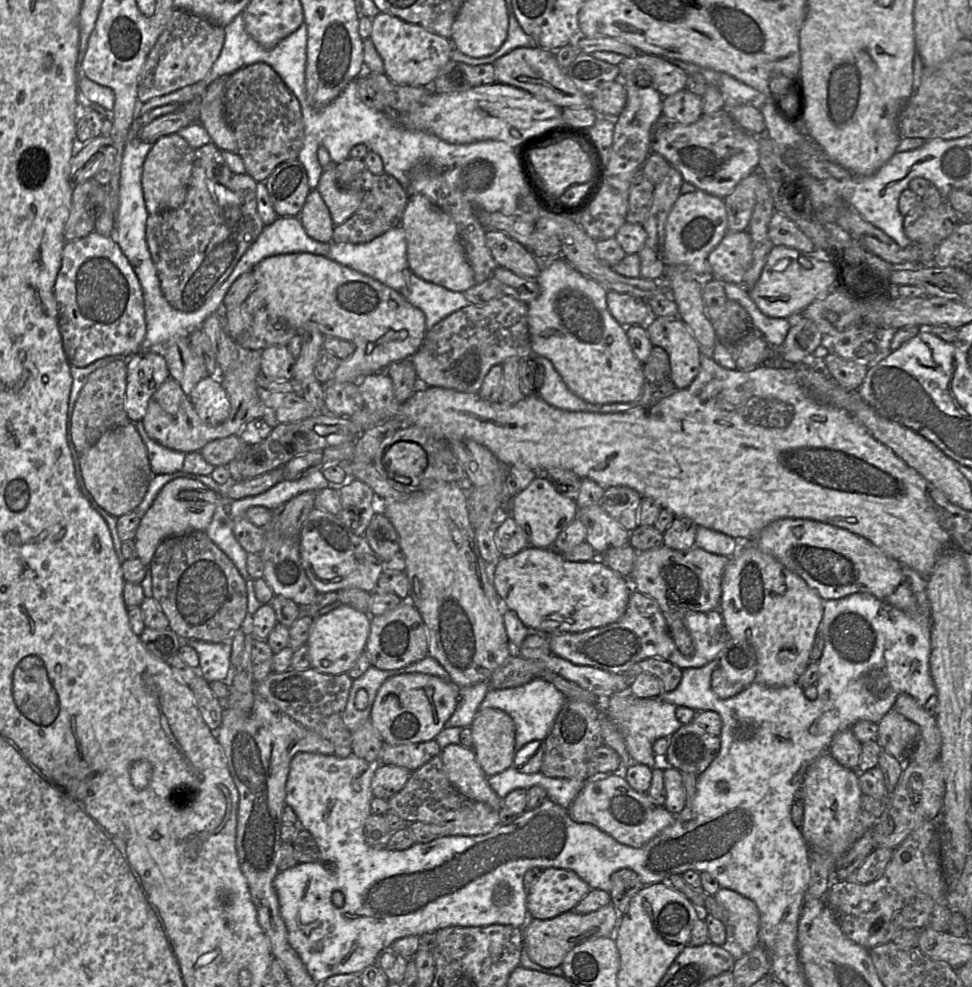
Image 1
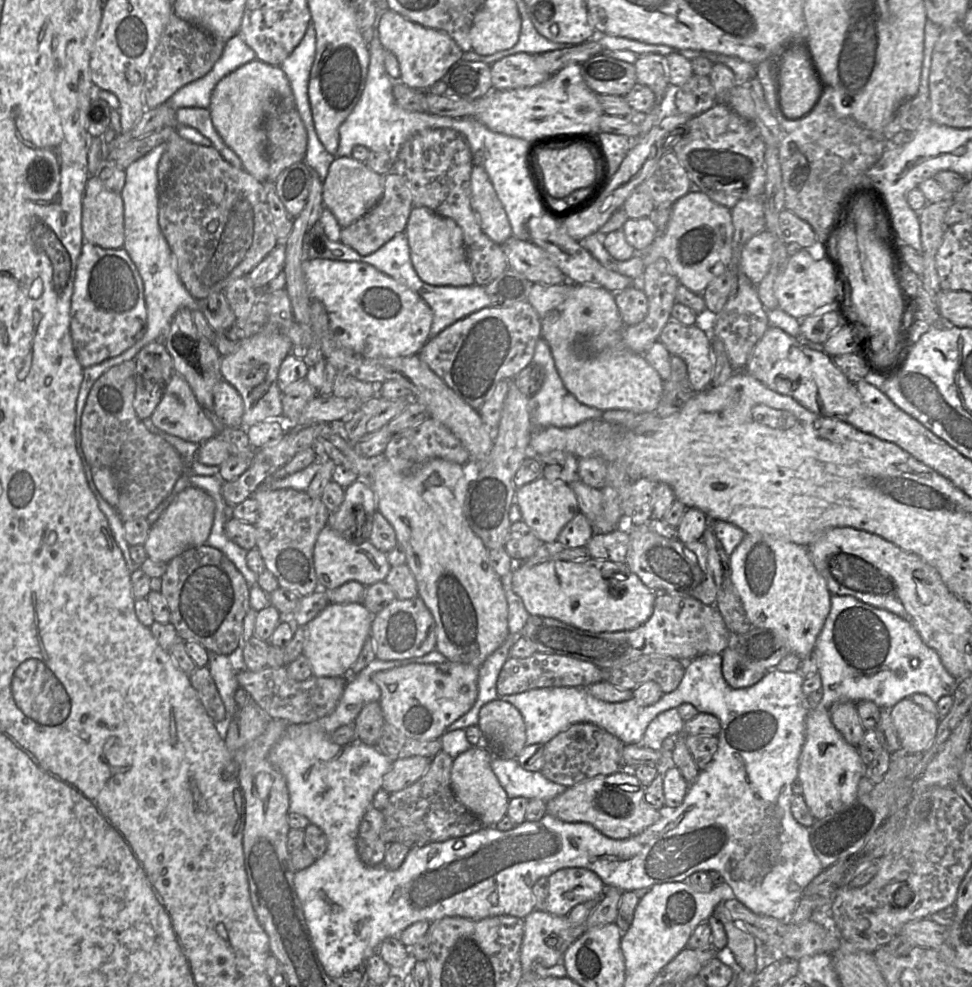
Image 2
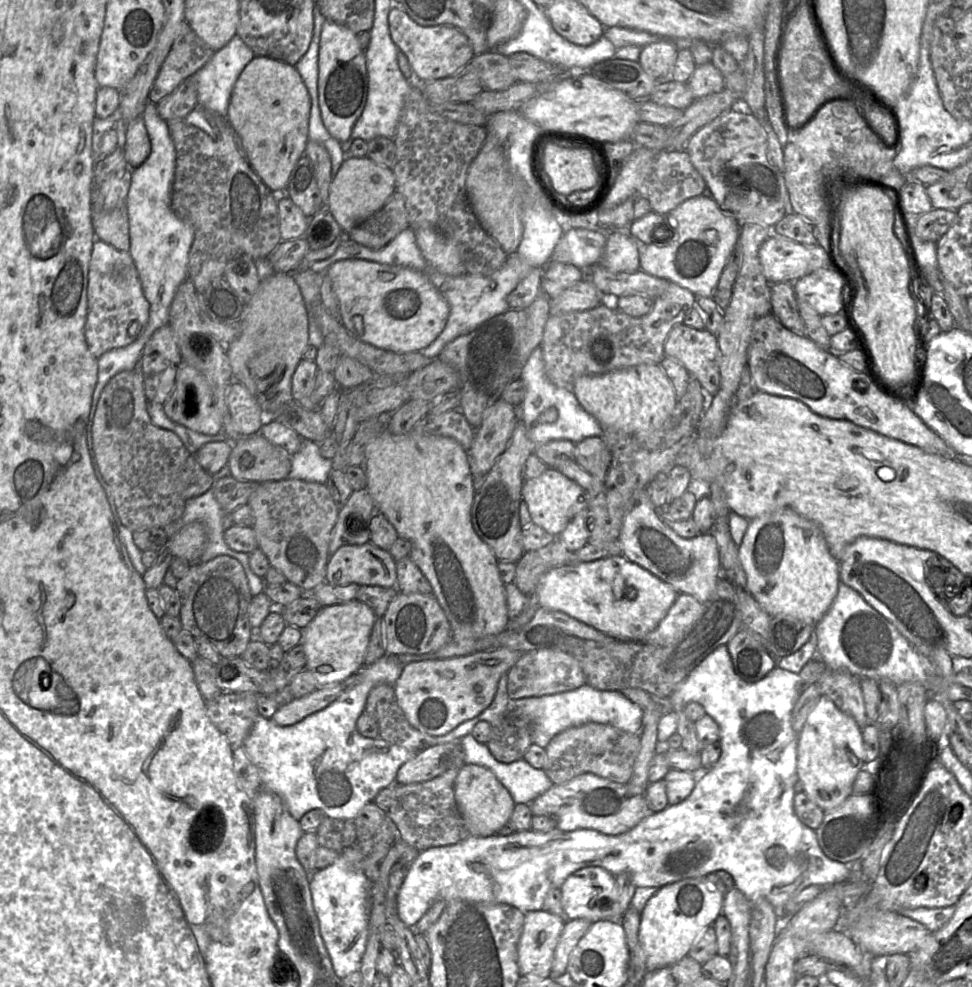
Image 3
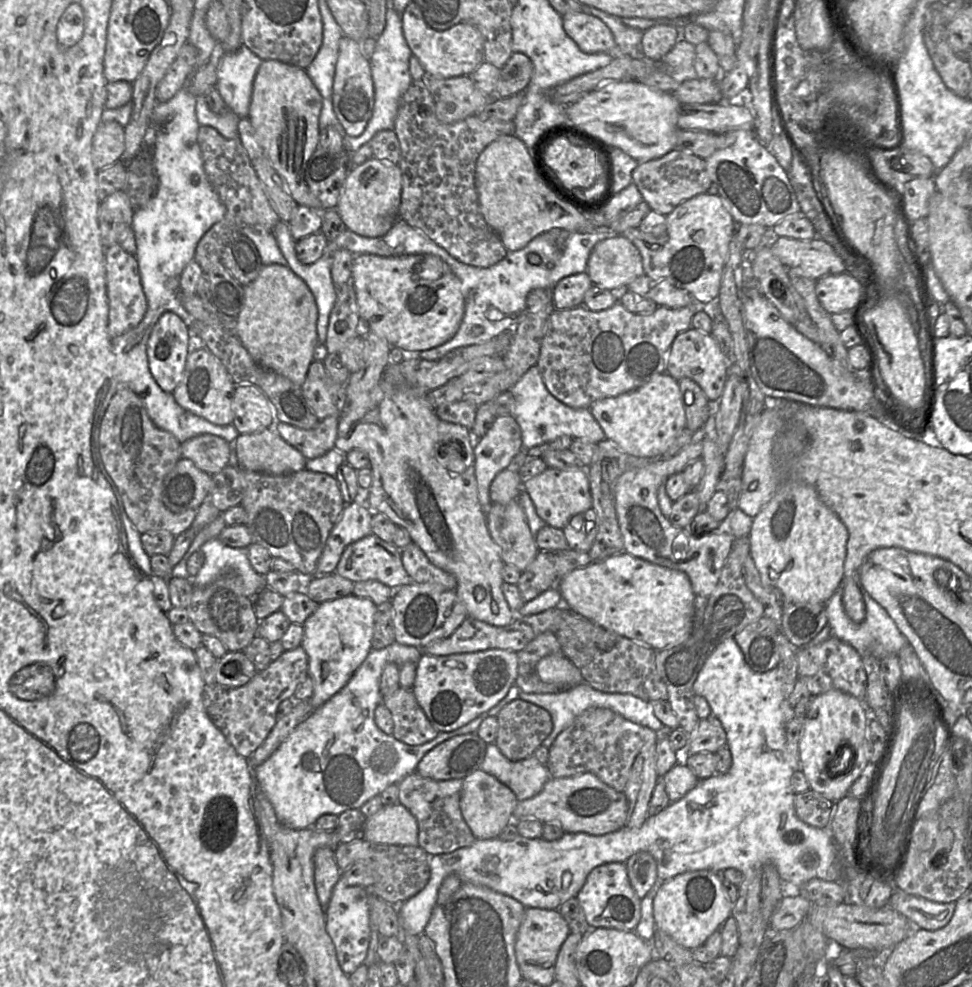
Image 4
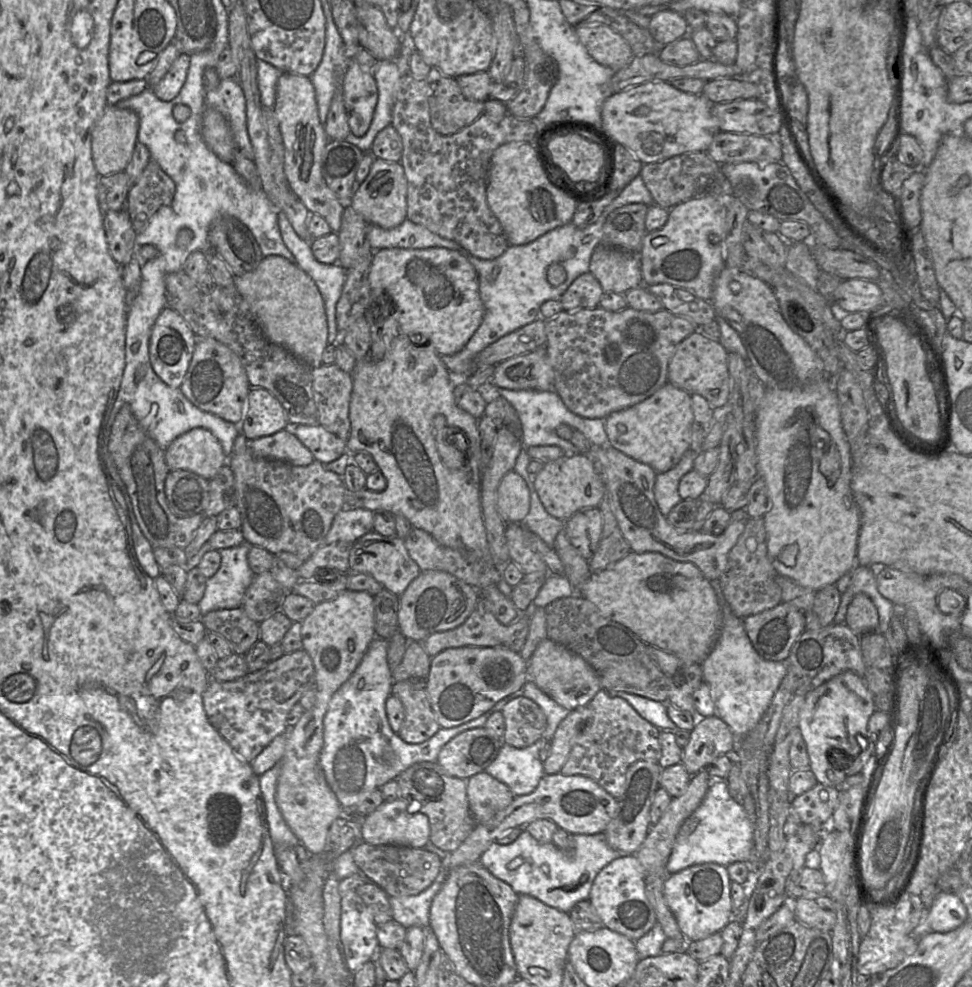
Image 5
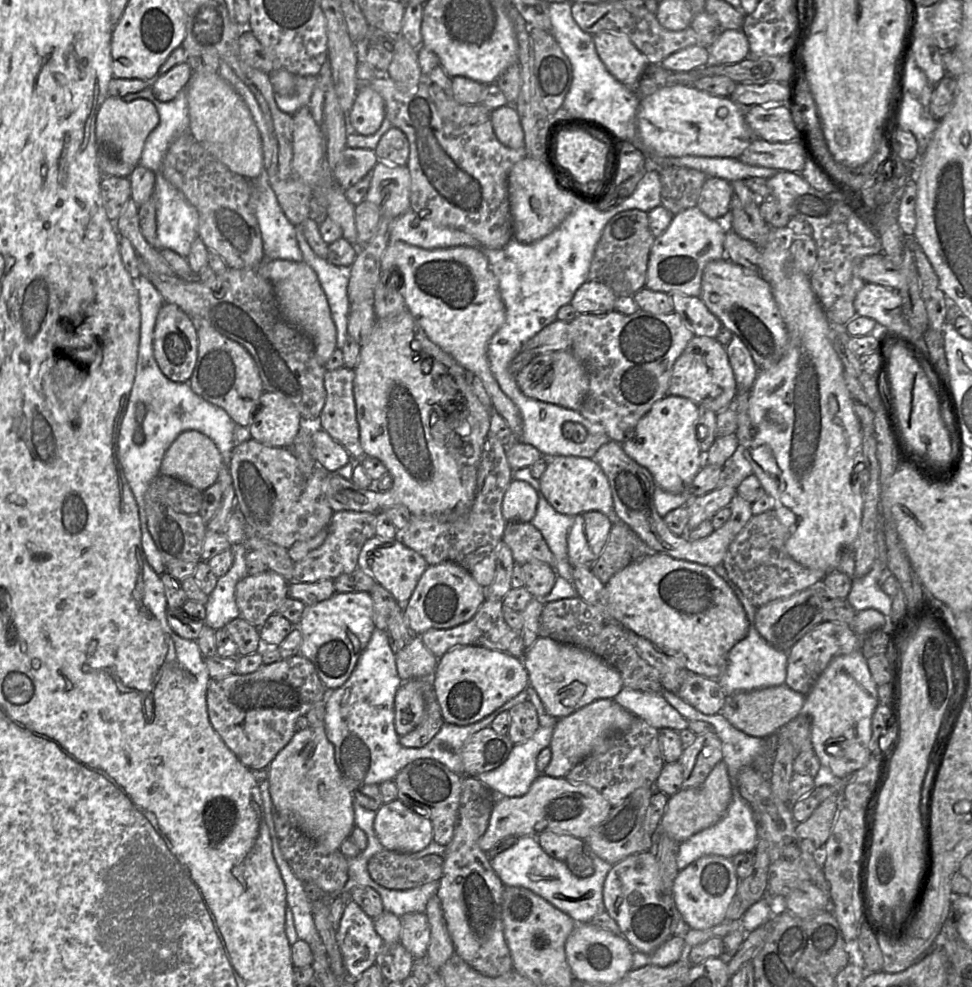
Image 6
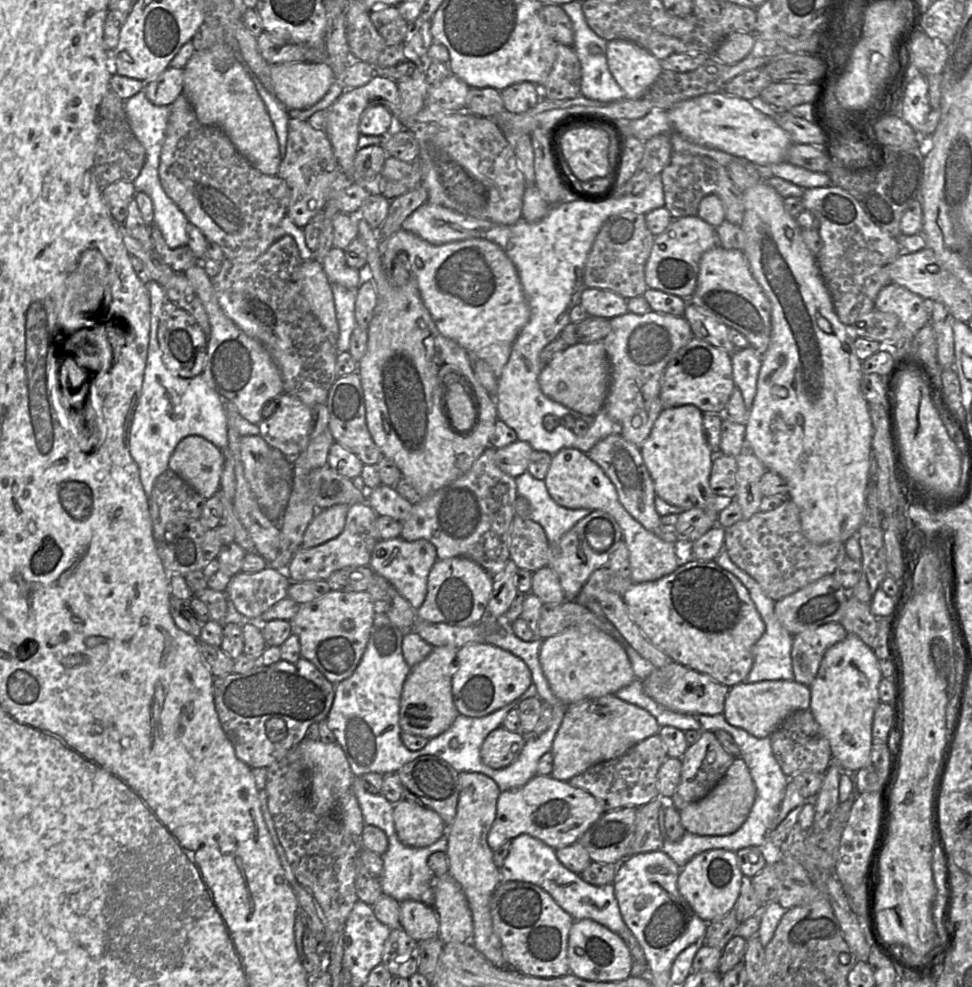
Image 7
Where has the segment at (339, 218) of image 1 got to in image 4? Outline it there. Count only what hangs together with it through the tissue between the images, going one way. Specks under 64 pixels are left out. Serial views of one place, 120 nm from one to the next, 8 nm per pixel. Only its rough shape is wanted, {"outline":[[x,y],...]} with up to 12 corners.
{"outline":[[372,157],[350,170],[334,209],[382,237],[399,219],[401,171]]}

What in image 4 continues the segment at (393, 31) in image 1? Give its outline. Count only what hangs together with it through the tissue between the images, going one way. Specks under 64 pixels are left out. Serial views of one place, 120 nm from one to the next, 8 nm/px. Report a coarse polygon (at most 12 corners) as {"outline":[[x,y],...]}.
{"outline":[[413,1],[403,34],[429,76],[470,76],[485,61],[471,24],[436,30]]}

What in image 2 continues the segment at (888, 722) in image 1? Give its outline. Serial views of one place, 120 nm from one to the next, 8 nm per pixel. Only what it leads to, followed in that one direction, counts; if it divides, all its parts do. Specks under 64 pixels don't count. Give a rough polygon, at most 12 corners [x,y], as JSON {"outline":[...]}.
{"outline":[[910,698],[890,708],[900,747],[926,750],[939,719]]}

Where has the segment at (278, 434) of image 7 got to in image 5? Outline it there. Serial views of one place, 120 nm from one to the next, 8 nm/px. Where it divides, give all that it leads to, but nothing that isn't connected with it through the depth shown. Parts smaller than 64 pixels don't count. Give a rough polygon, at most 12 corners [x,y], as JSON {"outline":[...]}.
{"outline":[[251,387],[235,425],[248,440],[284,430],[287,414],[266,389]]}

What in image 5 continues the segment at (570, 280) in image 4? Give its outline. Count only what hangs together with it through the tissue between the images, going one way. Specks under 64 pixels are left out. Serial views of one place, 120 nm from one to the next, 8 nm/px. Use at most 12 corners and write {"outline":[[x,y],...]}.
{"outline":[[595,276],[577,277],[560,299],[564,311],[599,306],[604,293]]}

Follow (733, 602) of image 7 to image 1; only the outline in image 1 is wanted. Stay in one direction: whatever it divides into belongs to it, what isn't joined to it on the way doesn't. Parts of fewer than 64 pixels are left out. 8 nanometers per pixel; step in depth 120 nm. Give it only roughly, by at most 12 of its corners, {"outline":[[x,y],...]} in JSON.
{"outline":[[554,548],[502,557],[493,584],[531,631],[618,621],[632,585]]}

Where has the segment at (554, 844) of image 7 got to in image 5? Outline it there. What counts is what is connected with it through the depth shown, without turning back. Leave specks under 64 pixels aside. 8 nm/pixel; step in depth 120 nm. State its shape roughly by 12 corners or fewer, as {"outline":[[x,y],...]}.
{"outline":[[545,774],[443,860],[478,862],[506,831],[551,820],[603,833],[617,799],[586,776]]}

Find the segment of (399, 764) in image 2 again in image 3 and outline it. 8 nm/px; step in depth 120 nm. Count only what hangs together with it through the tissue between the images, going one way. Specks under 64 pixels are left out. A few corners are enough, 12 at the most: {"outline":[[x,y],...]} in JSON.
{"outline":[[459,741],[418,751],[395,784],[431,780],[465,763]]}

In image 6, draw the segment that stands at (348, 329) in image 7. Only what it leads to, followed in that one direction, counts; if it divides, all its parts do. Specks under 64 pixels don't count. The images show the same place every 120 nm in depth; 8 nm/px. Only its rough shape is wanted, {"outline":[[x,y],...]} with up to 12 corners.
{"outline":[[301,227],[297,243],[317,274],[337,331],[336,347],[347,339],[350,266],[317,256]]}

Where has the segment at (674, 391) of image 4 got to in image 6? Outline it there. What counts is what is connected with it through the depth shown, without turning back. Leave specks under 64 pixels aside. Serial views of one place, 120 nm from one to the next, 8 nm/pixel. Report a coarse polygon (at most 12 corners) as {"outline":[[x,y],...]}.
{"outline":[[667,394],[621,444],[655,486],[687,492],[704,466],[698,405]]}

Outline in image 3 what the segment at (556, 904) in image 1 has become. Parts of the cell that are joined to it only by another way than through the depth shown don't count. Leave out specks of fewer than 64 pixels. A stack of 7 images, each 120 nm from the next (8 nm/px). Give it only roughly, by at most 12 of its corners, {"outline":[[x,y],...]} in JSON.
{"outline":[[585,867],[560,887],[568,919],[622,918],[616,877]]}

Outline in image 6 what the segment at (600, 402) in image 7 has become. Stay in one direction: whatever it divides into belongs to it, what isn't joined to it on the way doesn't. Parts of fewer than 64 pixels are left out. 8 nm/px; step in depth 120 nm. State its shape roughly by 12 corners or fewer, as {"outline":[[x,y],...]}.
{"outline":[[570,350],[535,356],[521,392],[579,412],[589,389]]}

